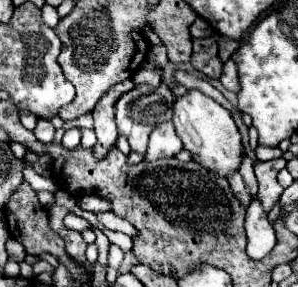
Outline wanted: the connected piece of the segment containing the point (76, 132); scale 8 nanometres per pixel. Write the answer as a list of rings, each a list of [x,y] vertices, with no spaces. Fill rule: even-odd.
[[[68,129],[64,133],[64,139],[62,139],[62,145],[68,147],[68,149],[76,149],[80,145],[80,137],[82,137],[82,131],[80,129]]]

